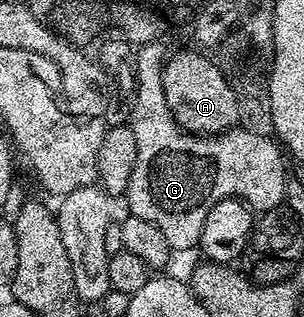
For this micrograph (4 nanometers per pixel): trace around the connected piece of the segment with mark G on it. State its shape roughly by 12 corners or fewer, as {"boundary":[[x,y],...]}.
{"boundary":[[135,65],[135,169],[123,199],[170,252],[194,250],[219,201],[282,206],[268,134],[182,131]]}

